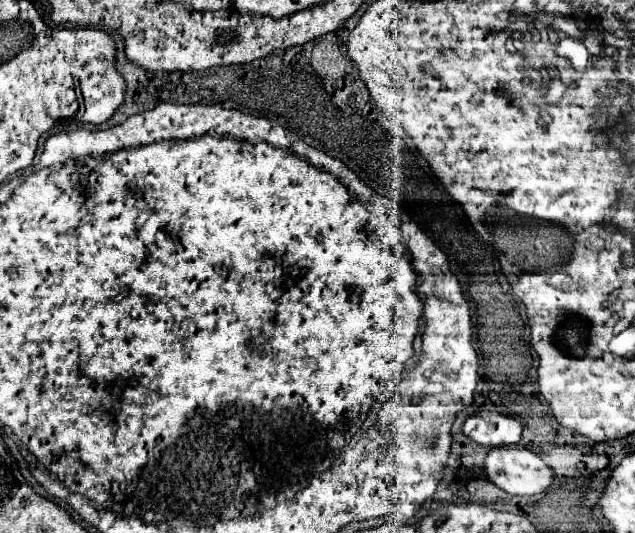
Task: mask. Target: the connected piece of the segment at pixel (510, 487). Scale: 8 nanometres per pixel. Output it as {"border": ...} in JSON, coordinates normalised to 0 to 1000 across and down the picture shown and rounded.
{"border":[[[773,842],[764,861],[764,887],[802,929],[846,929],[874,902],[871,880],[833,842]]]}

